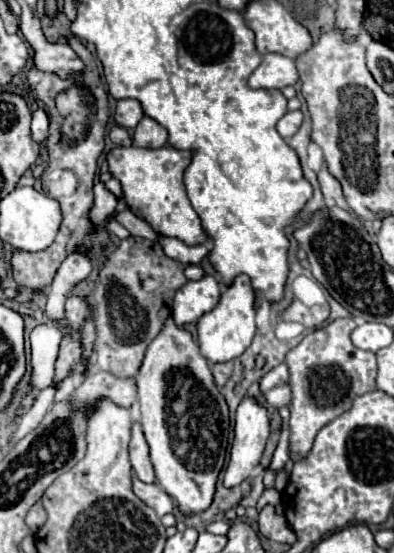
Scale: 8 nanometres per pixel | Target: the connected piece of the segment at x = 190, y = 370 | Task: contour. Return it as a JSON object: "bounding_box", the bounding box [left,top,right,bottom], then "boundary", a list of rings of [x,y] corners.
{"bounding_box":[136,317,228,515],"boundary":[[[172,317],[166,321],[164,331],[148,345],[136,385],[142,411],[140,421],[150,445],[156,483],[176,499],[184,515],[206,511],[226,457],[228,405],[216,389],[210,365],[192,335],[180,329]]]}

